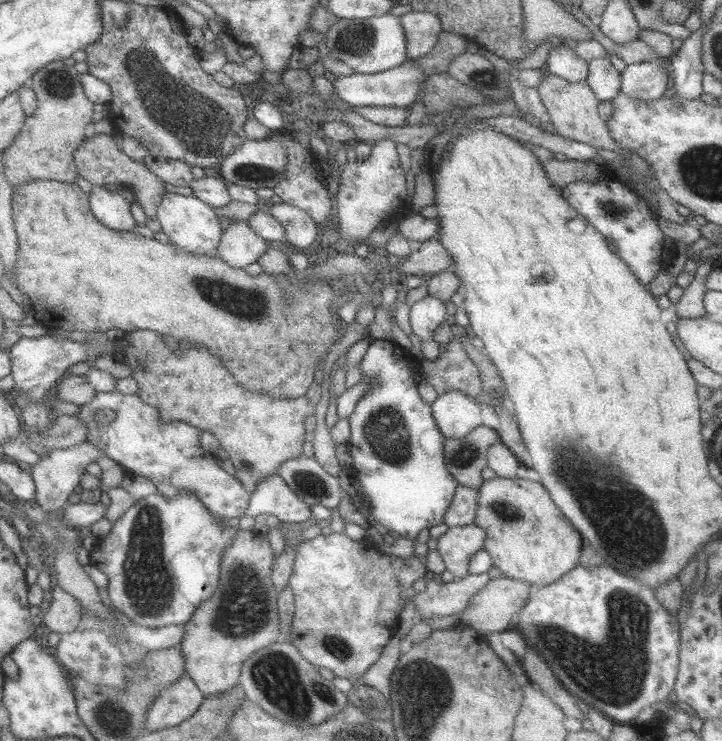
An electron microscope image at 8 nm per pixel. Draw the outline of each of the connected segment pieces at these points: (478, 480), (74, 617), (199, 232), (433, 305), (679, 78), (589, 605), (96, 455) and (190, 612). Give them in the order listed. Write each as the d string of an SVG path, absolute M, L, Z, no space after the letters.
M483 424L474 429L466 438L448 438L446 459L449 460L450 471L463 486L480 489L486 484L482 472L484 472L484 468L490 467L488 454L490 454L491 446L498 441L500 441L498 431Z
M59 584L54 588L54 600L45 614L45 624L60 635L71 633L84 626L85 607L76 596L66 592Z
M169 192L159 206L159 218L163 231L174 240L176 245L183 246L188 252L199 255L215 254L225 236L226 222L221 220L217 207L212 206L198 195L184 196Z
M428 294L413 305L412 324L415 334L422 341L432 340L436 336L438 326L442 326L444 320L451 322L452 317L446 310L446 303L446 300Z
M706 29L692 31L670 58L671 84L676 88L676 96L682 100L700 97L703 93L702 37Z
M606 562L595 567L578 564L554 584L533 589L524 611L512 627L523 634L528 645L536 648L572 694L592 708L602 710L616 723L634 723L639 712L667 699L675 689L681 649L677 617L658 602L649 586L637 578L619 573Z
M86 441L80 446L52 450L43 458L42 463L32 467L31 472L38 486L37 503L46 511L46 514L50 514L51 510L65 510L70 505L76 488L82 485L89 465L98 464L98 459L104 457L106 453L97 444Z
M190 491L182 493L176 499L168 499L164 494L158 492L158 494L154 494L149 498L137 501L121 519L114 523L111 533L100 538L98 546L93 550L94 563L110 578L108 589L114 608L125 613L135 623L150 627L182 625L190 622L197 610L201 609L201 606L205 605L206 602L212 600L218 592L221 586L222 563L226 549L233 545L234 540L238 538L238 534L242 534L239 526L228 527L228 521L228 519L214 514L212 510L206 507L206 503L196 493L190 493Z

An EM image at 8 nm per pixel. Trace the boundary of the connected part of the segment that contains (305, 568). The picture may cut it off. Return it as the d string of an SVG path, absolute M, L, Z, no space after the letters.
M344 532L306 540L299 550L291 580L292 590L298 600L298 612L293 629L285 636L285 640L295 644L316 666L328 668L340 678L347 678L355 684L368 674L398 635L406 603L418 596L416 582L429 574L431 572L425 560L414 555L410 564L406 558L383 553L372 537L358 542Z

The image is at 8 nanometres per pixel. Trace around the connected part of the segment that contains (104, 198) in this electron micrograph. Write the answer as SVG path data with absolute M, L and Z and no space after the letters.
M106 185L94 186L90 200L94 214L106 226L123 231L137 230L139 222L133 213L133 203L120 192L108 190Z

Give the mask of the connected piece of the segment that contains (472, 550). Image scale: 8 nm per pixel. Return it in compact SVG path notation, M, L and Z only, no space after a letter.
M476 524L470 526L450 527L439 538L439 551L458 579L471 573L471 564L478 551L486 549L490 534Z

